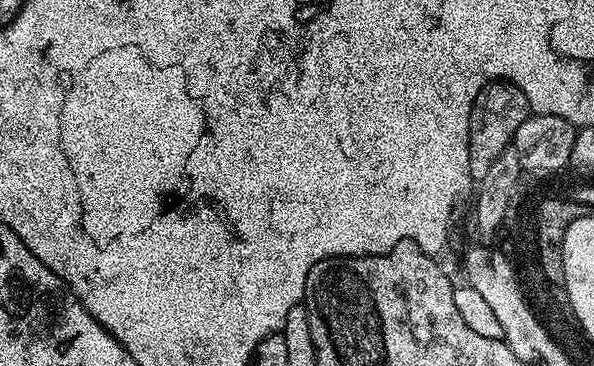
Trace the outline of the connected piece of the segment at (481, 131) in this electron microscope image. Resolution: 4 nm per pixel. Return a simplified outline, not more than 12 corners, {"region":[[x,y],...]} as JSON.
{"region":[[498,80],[469,113],[469,177],[487,176],[530,116],[520,86]]}

